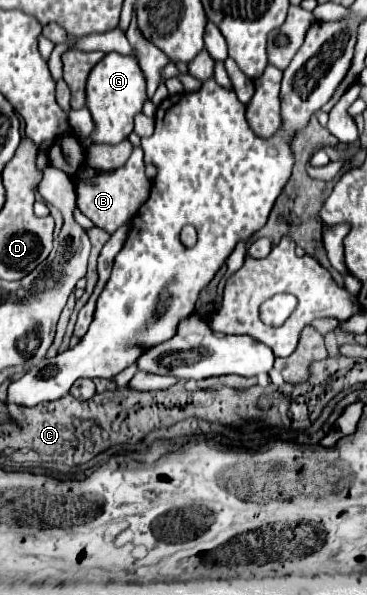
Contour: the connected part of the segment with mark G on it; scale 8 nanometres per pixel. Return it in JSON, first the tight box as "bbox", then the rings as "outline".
{"bbox":[82,52,146,148],"outline":[[[118,52],[106,54],[96,68],[88,76],[86,84],[86,106],[92,112],[92,118],[96,122],[96,130],[90,138],[82,138],[84,148],[88,148],[94,142],[102,144],[118,144],[134,128],[134,116],[142,110],[144,100],[146,100],[146,80],[142,76],[142,70],[132,56],[124,56]]]}

